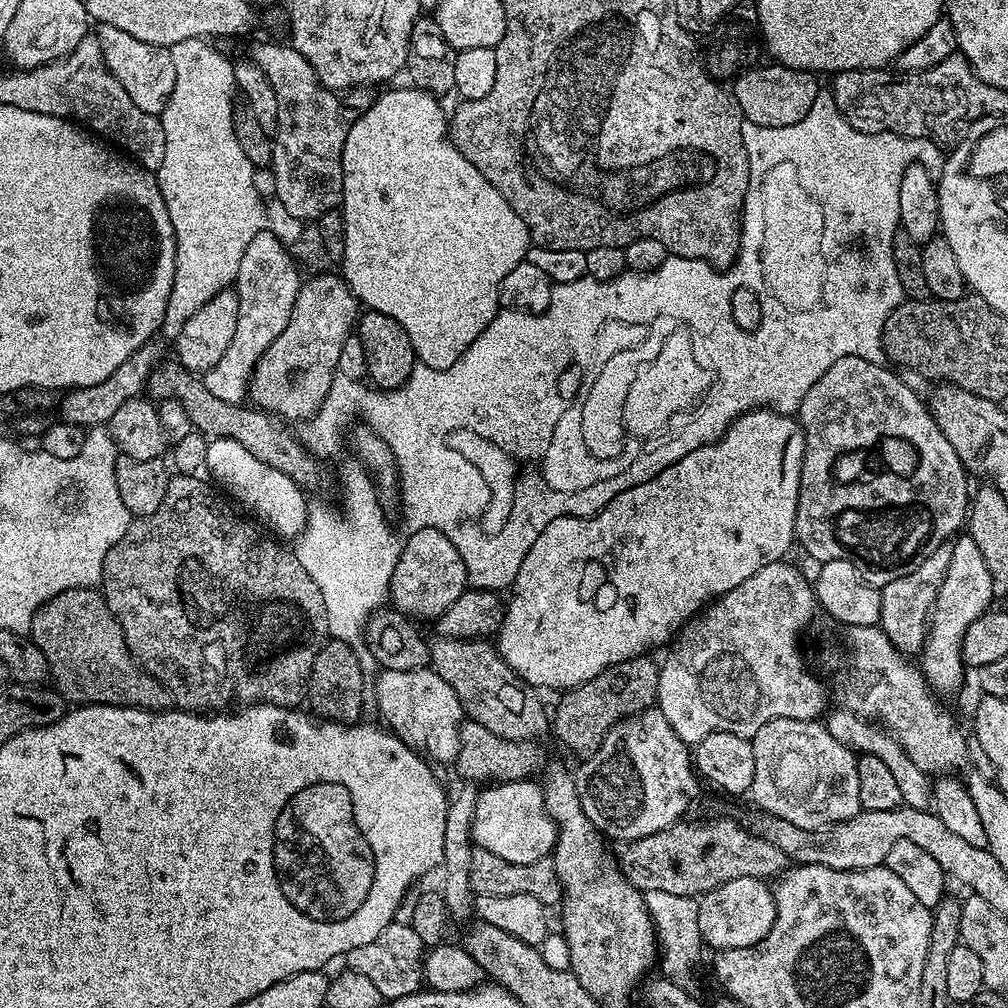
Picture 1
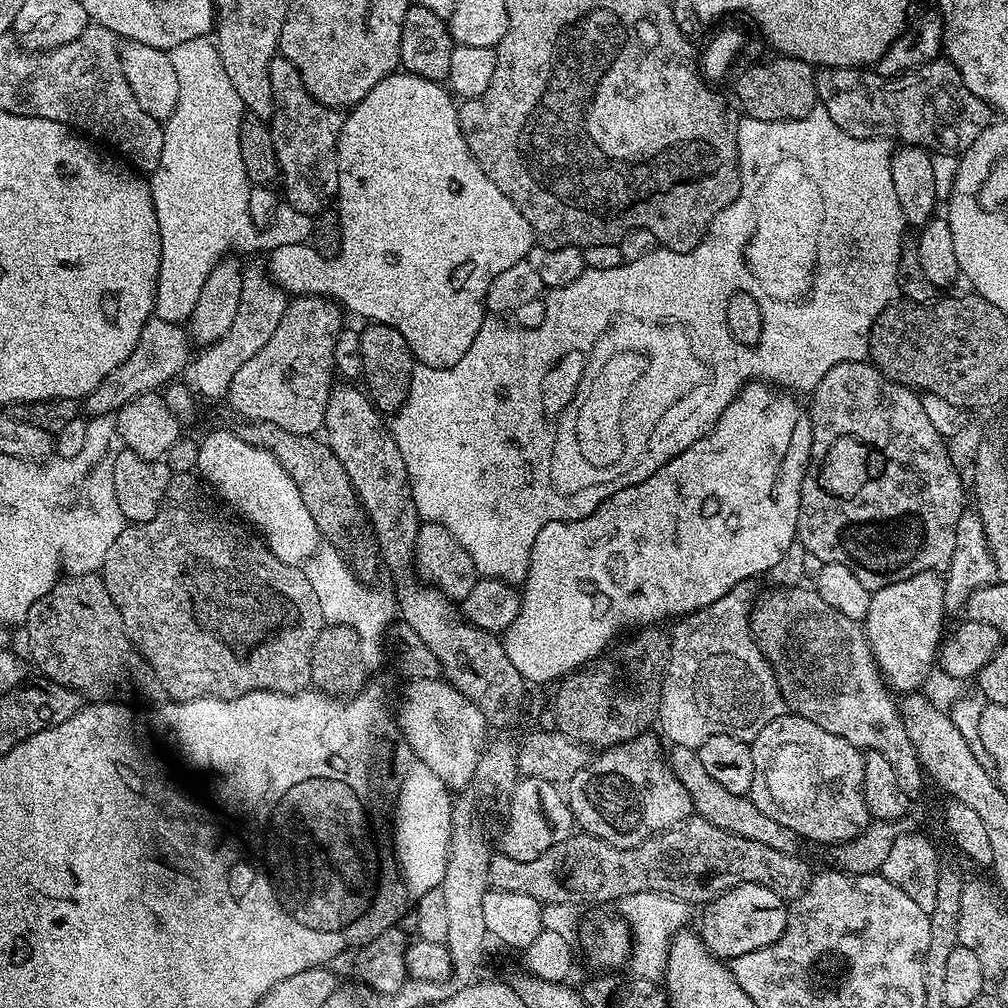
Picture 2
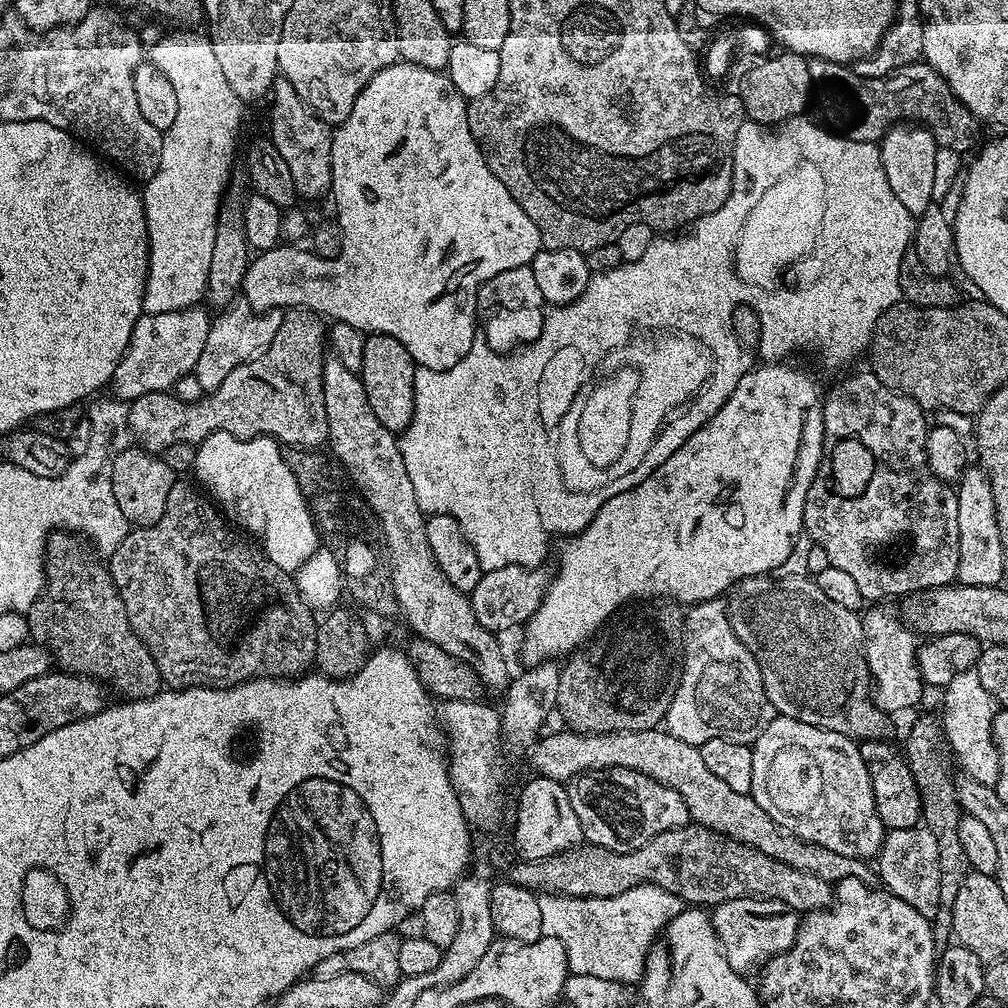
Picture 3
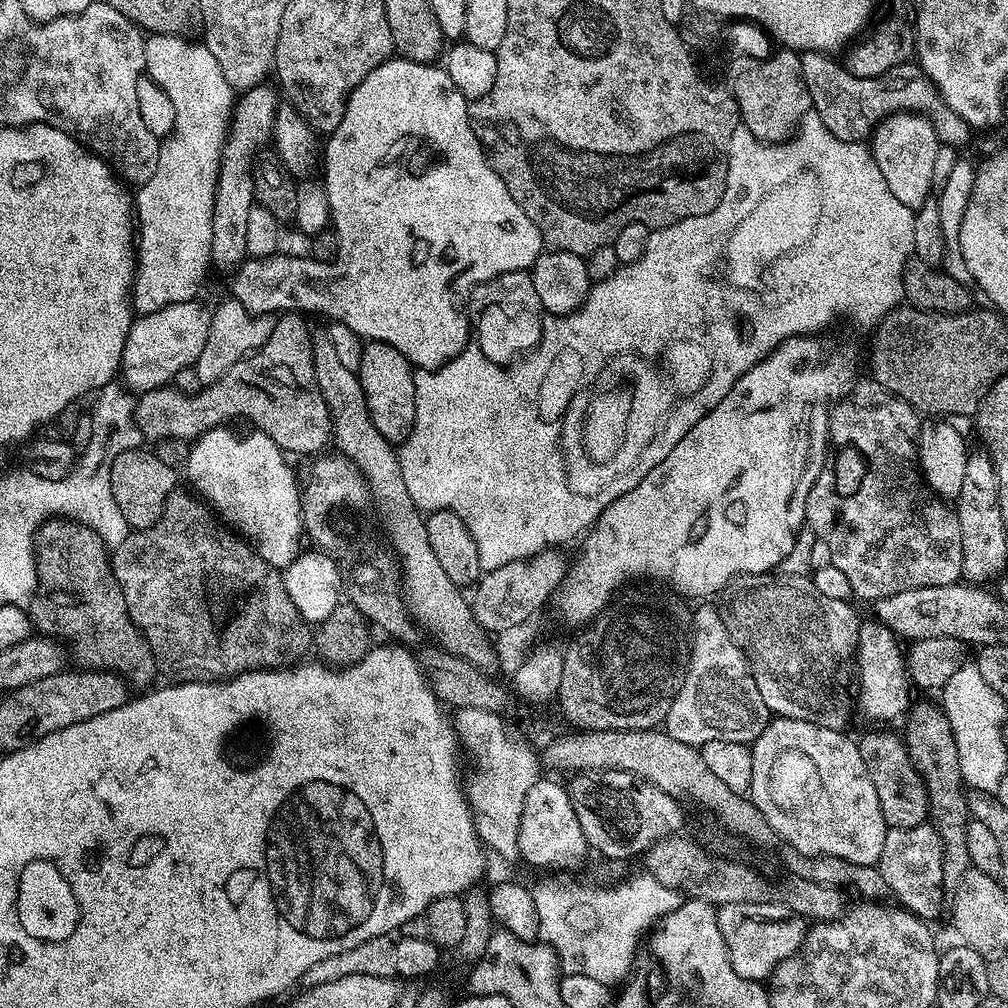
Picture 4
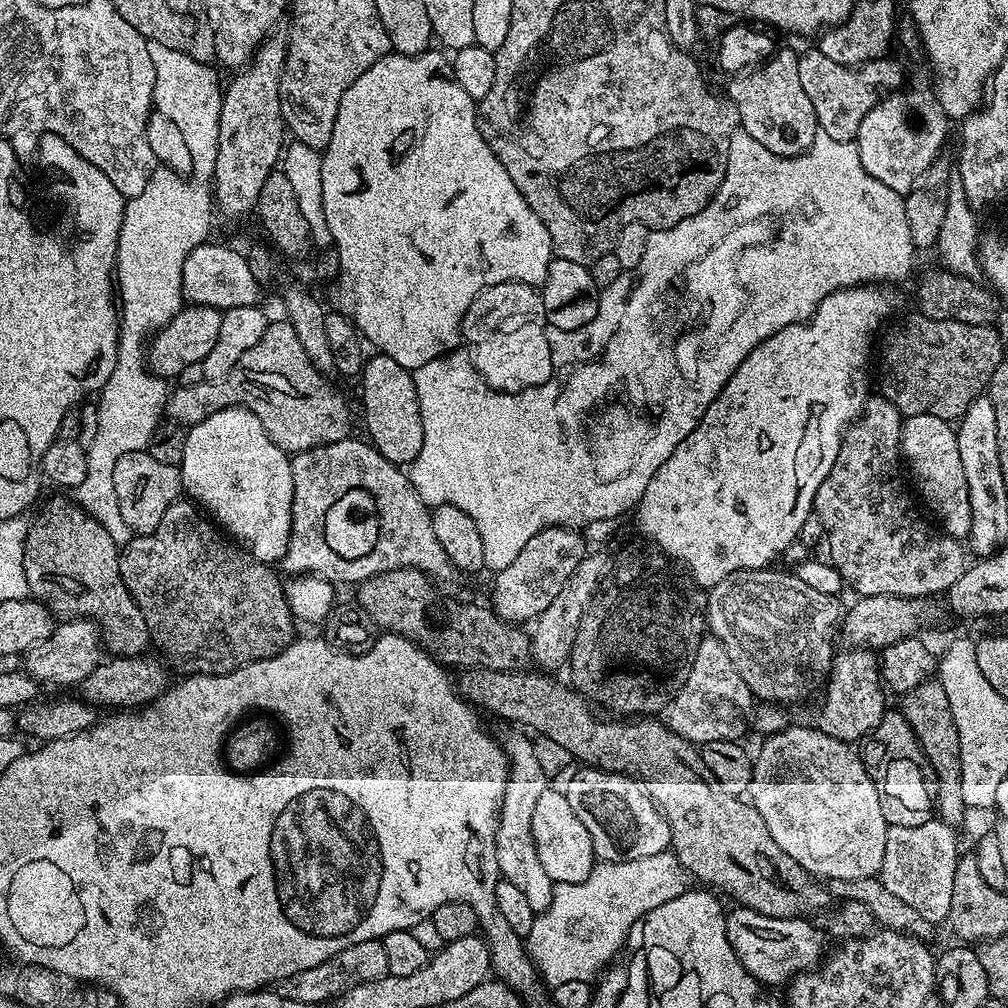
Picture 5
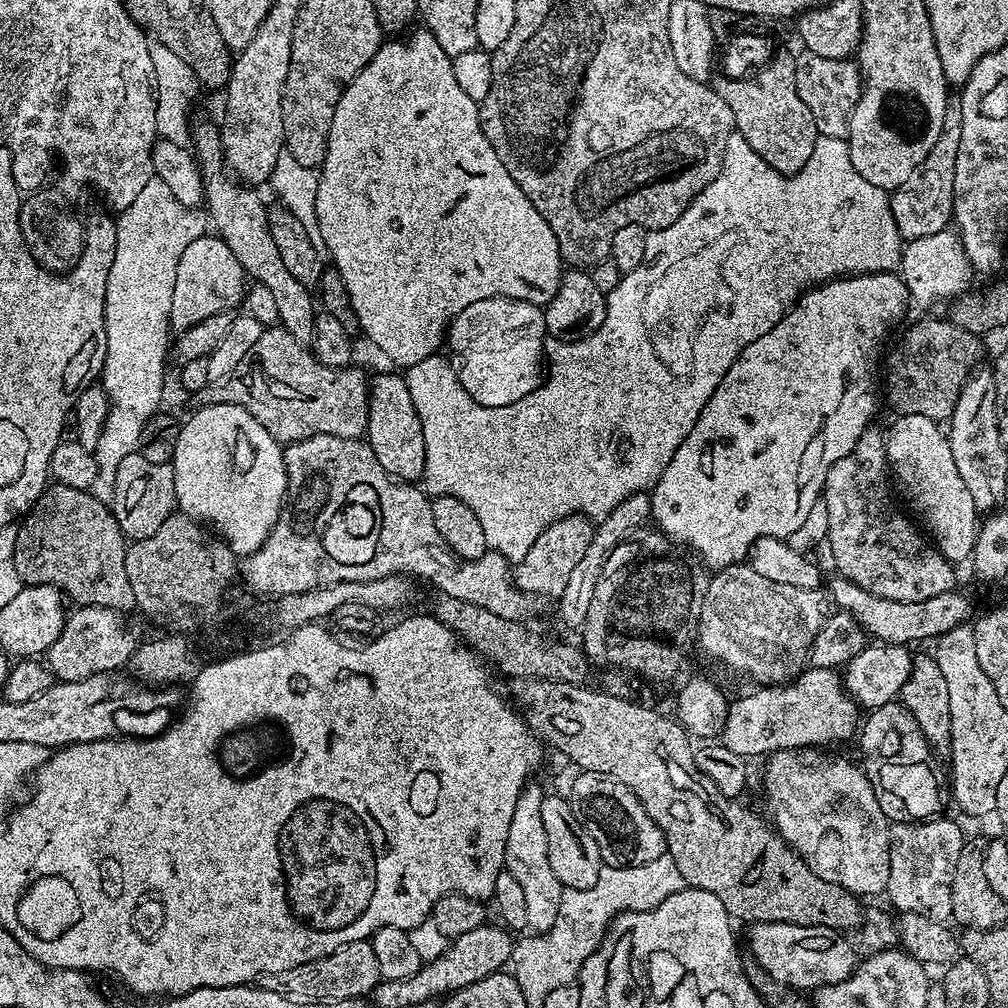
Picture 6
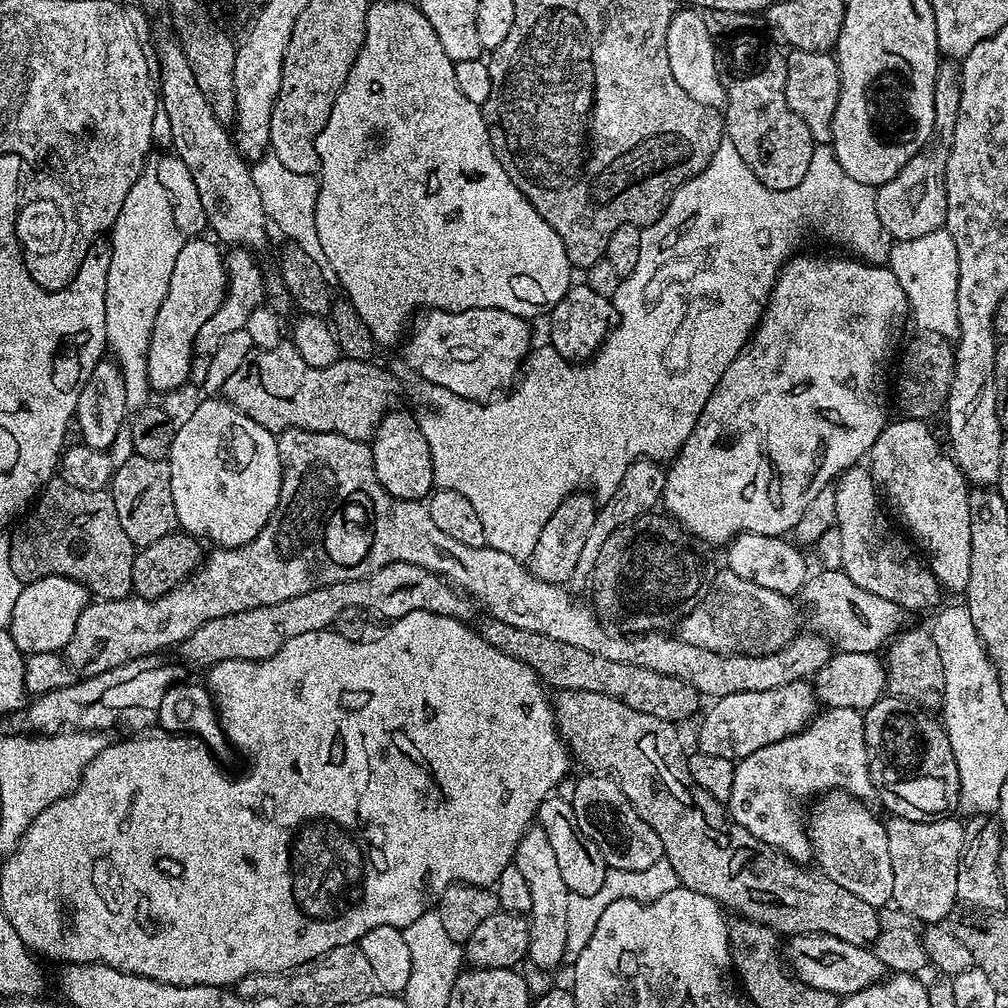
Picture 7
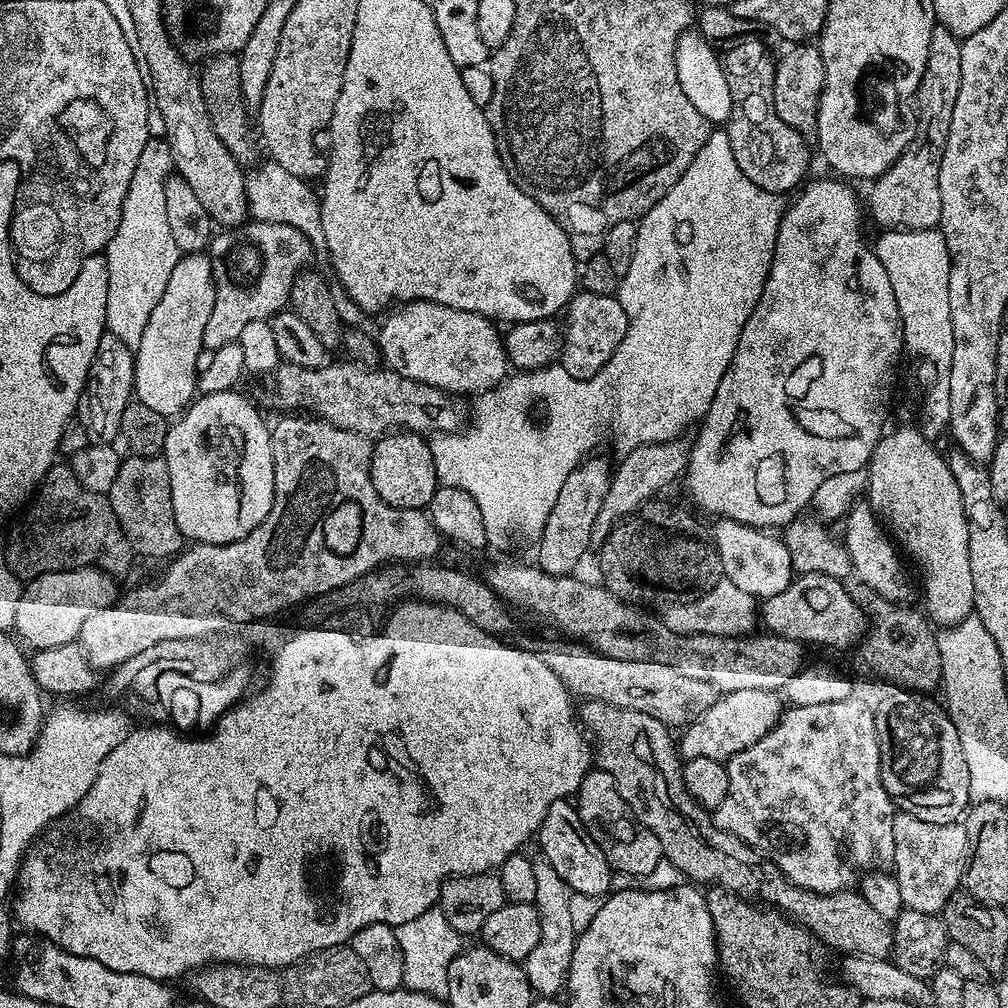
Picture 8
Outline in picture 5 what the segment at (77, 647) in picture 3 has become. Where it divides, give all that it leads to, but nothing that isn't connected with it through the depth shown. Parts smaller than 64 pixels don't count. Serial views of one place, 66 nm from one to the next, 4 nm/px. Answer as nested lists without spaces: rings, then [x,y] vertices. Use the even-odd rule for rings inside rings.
[[[56,494],[53,500],[48,500],[40,508],[36,517],[31,517],[28,525],[28,536],[24,540],[24,569],[26,582],[31,599],[39,600],[53,617],[61,621],[83,618],[95,620],[100,629],[100,638],[105,649],[108,648],[113,657],[142,656],[149,651],[150,637],[148,623],[142,618],[142,610],[134,602],[126,582],[122,582],[120,573],[120,548],[106,534],[106,526],[98,522],[81,508],[75,499],[64,494]]]

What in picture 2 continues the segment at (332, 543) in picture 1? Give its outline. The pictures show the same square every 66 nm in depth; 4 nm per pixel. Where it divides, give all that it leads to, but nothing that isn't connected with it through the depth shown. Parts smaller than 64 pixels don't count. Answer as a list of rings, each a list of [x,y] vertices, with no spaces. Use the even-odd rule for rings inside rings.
[[[331,546],[317,547],[306,562],[306,571],[310,586],[314,586],[314,594],[318,594],[325,621],[328,624],[350,626],[350,630],[354,630],[354,634],[358,636],[362,662],[366,662],[368,669],[376,670],[380,664],[380,635],[393,623],[398,612],[397,605],[391,599],[376,600],[375,590],[359,584],[356,581],[359,580],[357,573],[352,571],[352,565]]]

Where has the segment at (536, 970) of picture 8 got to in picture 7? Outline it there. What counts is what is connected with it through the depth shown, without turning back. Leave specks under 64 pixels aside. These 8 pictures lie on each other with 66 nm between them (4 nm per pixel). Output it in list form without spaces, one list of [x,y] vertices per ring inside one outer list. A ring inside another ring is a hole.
[[[529,826],[524,837],[518,842],[514,857],[516,869],[526,877],[530,885],[530,946],[527,957],[536,963],[540,970],[549,970],[560,959],[566,956],[567,948],[567,898],[569,895],[566,881],[562,878],[562,870],[558,870],[558,861],[550,846],[550,838],[546,838],[546,830],[538,826]]]

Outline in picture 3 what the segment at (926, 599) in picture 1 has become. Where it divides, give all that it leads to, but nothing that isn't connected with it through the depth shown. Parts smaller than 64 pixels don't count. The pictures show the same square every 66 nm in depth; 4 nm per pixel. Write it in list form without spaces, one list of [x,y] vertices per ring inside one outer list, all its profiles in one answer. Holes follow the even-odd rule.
[[[872,606],[868,613],[863,613],[862,634],[864,635],[864,660],[868,663],[868,675],[874,689],[875,707],[895,714],[912,708],[926,691],[926,685],[920,679],[920,668],[916,665],[918,636],[899,615],[891,616],[883,612],[883,607]]]

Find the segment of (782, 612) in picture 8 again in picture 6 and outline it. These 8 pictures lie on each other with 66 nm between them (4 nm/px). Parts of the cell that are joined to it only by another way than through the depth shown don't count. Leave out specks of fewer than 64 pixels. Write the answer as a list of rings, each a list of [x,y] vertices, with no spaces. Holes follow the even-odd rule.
[[[836,578],[832,584],[830,600],[841,612],[848,612],[860,624],[863,624],[867,635],[881,644],[911,645],[911,640],[928,640],[939,638],[954,627],[963,625],[973,615],[972,604],[960,593],[953,590],[946,594],[938,594],[934,598],[926,598],[922,602],[894,602],[890,598],[878,598],[862,586],[843,578]]]

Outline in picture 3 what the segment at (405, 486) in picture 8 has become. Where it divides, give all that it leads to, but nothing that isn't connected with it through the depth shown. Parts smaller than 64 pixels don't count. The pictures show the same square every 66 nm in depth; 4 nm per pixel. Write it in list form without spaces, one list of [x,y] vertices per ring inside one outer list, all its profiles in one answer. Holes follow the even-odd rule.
[[[377,332],[367,337],[360,381],[362,386],[366,386],[366,398],[370,402],[370,410],[374,410],[374,418],[378,418],[378,422],[393,434],[403,434],[412,421],[417,367],[405,346],[393,336]]]

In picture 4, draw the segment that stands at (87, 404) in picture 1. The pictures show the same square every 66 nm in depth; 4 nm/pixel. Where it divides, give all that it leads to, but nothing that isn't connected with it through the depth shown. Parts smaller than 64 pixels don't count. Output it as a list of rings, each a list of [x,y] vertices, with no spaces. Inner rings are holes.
[[[199,299],[187,300],[159,308],[153,312],[137,315],[132,321],[132,330],[126,338],[126,346],[122,354],[122,380],[129,389],[137,393],[153,392],[156,388],[171,385],[178,370],[195,365],[198,354],[202,354],[202,346],[206,346],[206,337],[210,335],[212,308],[200,305]]]

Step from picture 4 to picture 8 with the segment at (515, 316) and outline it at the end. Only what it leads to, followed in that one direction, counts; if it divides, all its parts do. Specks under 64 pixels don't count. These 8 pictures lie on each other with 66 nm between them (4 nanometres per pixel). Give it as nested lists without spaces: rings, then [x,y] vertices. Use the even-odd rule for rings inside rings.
[[[413,300],[392,314],[378,331],[378,343],[383,363],[391,371],[402,374],[402,378],[410,378],[414,382],[422,382],[426,386],[434,386],[453,394],[486,394],[505,383],[510,372],[508,351],[504,349],[502,332],[495,328],[497,325],[489,317],[477,312],[454,310],[429,300]]]

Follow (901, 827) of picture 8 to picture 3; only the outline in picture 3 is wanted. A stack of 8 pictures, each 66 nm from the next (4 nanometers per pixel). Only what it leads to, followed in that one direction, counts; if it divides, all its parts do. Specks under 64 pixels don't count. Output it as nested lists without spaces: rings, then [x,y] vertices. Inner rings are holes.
[[[923,826],[906,830],[891,830],[885,835],[878,857],[880,880],[893,896],[902,898],[906,906],[914,906],[918,914],[935,917],[940,908],[940,871],[938,870],[938,842],[934,834]]]

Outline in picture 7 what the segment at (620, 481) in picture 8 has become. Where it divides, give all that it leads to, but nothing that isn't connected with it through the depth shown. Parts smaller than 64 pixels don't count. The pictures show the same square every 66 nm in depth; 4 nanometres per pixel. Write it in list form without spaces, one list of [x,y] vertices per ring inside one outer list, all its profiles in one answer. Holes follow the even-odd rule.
[[[638,460],[628,468],[626,478],[620,483],[618,490],[614,490],[612,497],[603,501],[596,509],[594,526],[590,526],[590,534],[586,538],[581,556],[578,557],[578,563],[575,566],[575,574],[572,579],[574,584],[584,583],[585,585],[589,581],[601,557],[602,549],[606,546],[606,540],[610,538],[610,534],[614,530],[626,527],[638,517],[653,511],[661,503],[665,475],[665,469],[655,460]]]

